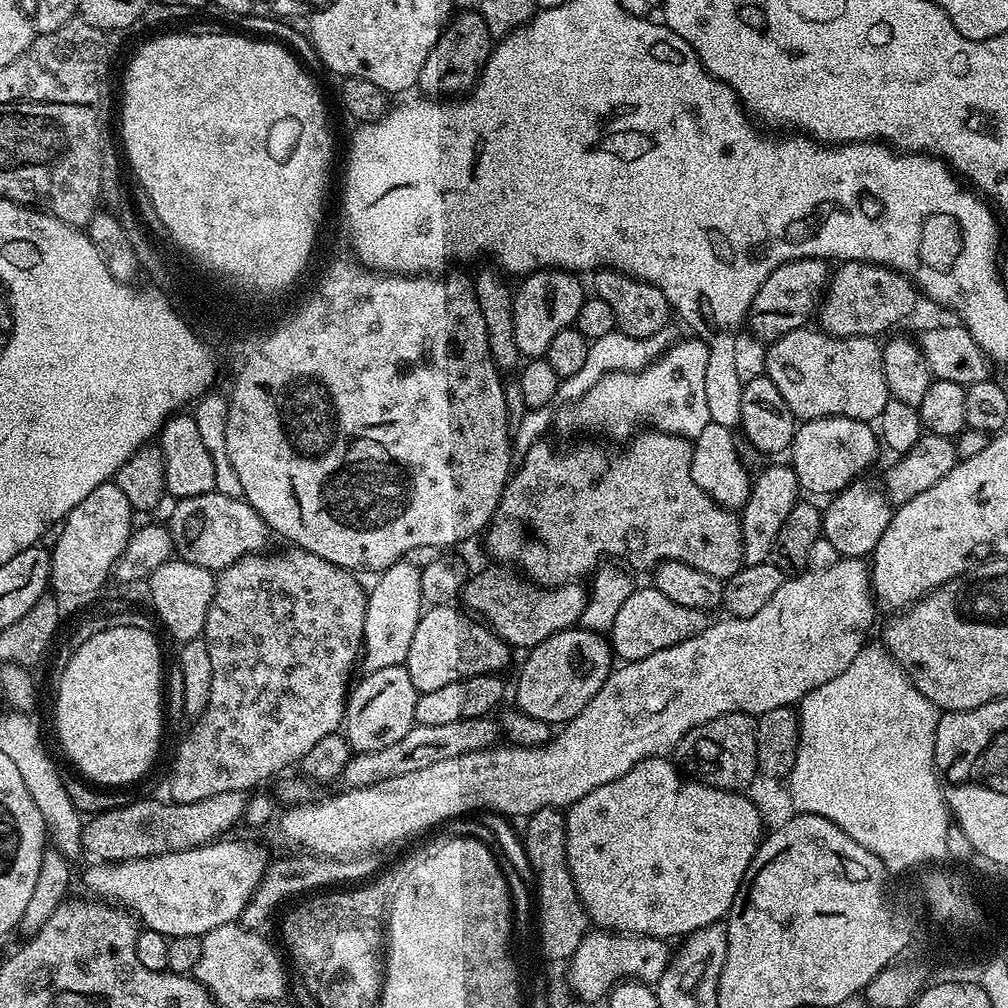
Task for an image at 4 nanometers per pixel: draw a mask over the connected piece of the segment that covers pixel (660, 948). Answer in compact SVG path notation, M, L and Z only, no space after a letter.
M590 930L578 942L578 950L574 950L572 959L567 961L568 984L572 992L580 1000L592 1004L595 1000L603 1001L608 993L621 982L635 981L637 984L654 986L662 978L662 974L668 968L670 959L669 941L659 936L634 936L622 932L609 932L607 930Z

